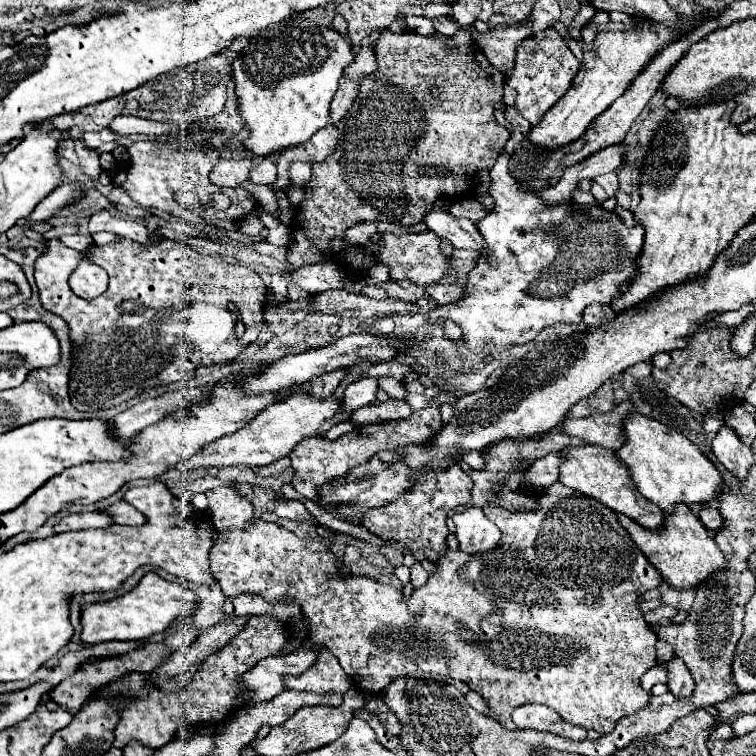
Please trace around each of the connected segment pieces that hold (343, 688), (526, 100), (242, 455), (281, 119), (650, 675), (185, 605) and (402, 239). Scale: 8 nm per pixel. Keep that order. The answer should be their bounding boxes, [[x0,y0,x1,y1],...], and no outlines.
[[284,650,352,694],[506,28,580,124],[172,394,348,470],[232,18,354,156],[641,663,667,690],[82,572,196,644],[376,230,452,286]]

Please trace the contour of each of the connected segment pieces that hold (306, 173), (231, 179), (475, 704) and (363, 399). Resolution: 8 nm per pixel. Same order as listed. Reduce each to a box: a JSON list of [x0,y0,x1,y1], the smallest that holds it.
[[289,162,311,187],[210,158,252,188],[466,692,488,716],[344,378,378,410]]

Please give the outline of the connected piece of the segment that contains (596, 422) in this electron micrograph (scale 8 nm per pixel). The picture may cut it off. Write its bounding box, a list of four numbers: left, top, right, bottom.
[558,402,632,450]

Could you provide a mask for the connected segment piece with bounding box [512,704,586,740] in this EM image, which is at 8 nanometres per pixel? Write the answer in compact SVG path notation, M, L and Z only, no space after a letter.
M526 704L514 710L512 720L516 728L530 728L538 732L552 732L558 736L570 736L572 740L586 740L586 730L564 722L556 710L544 704Z

